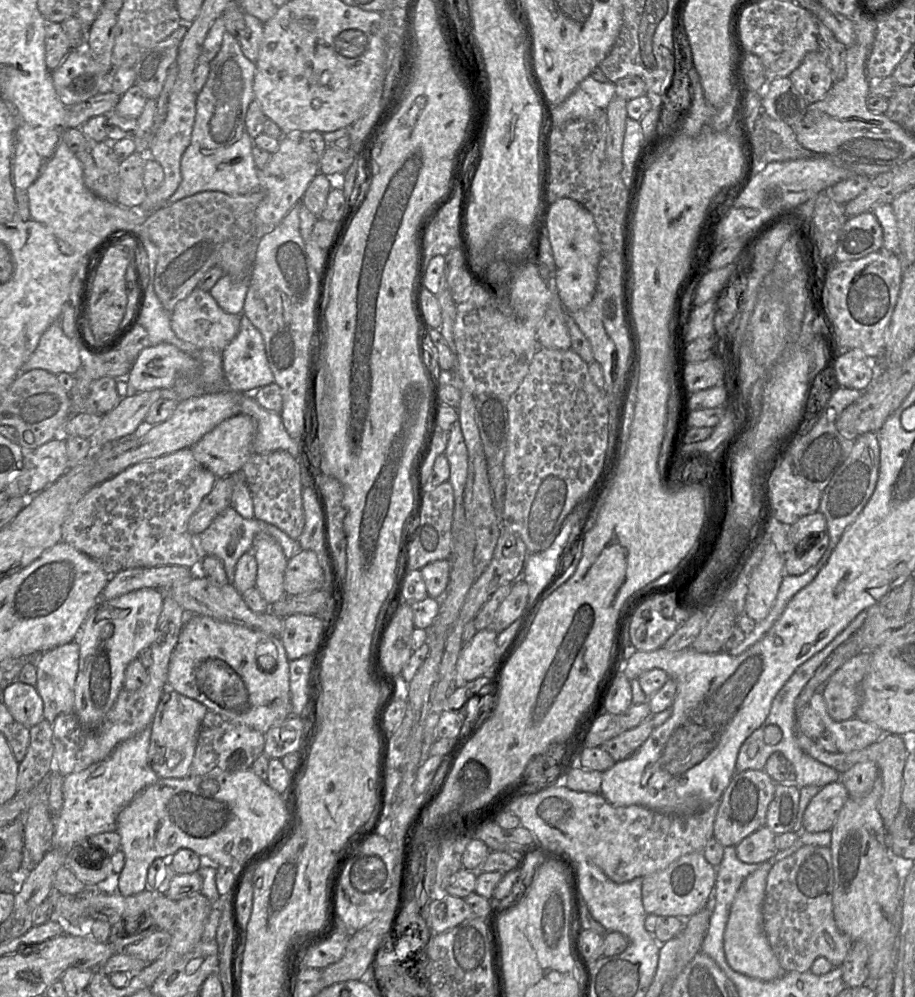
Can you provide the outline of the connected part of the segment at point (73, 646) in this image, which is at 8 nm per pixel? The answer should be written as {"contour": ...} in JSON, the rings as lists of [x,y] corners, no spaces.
{"contour":[[[72,641],[42,653],[36,660],[35,688],[43,700],[43,716],[51,725],[61,713],[74,712],[74,685],[79,644]]]}

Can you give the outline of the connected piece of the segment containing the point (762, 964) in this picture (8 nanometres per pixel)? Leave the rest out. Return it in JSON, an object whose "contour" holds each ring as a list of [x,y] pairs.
{"contour":[[[769,861],[757,865],[759,868],[745,878],[733,900],[724,932],[724,952],[733,971],[750,978],[771,981],[782,977],[786,972],[771,949],[762,925],[766,879],[772,865]]]}

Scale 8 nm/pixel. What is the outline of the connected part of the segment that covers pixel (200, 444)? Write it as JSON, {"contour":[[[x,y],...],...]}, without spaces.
{"contour":[[[239,413],[216,425],[190,449],[196,461],[212,472],[217,479],[227,477],[242,470],[252,454],[252,443],[256,432],[257,425],[254,419]]]}

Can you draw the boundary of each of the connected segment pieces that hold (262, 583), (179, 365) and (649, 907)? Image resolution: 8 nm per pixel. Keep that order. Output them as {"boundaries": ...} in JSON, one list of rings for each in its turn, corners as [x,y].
{"boundaries":[[[[259,533],[250,550],[257,561],[256,588],[269,605],[285,596],[284,575],[288,563],[280,544],[267,533]]],[[[159,343],[145,347],[132,363],[126,383],[130,393],[152,389],[172,388],[176,379],[184,374],[196,373],[199,369],[197,359],[169,343]]],[[[695,852],[680,857],[667,868],[647,875],[642,883],[642,902],[646,913],[658,917],[676,917],[685,920],[706,907],[710,896],[713,894],[716,882],[717,868],[710,865],[703,852]]]]}

